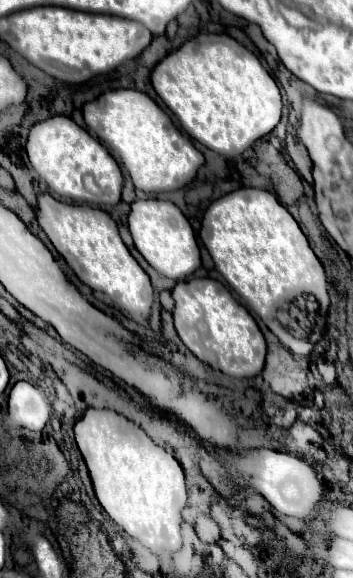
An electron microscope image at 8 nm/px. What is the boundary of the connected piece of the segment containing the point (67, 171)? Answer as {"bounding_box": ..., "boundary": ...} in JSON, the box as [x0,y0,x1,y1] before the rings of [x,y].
{"bounding_box":[26,116,122,206],"boundary":[[[52,116],[30,128],[26,142],[28,160],[40,178],[48,184],[48,190],[68,198],[76,204],[114,206],[120,202],[122,170],[110,152],[84,128],[80,128],[68,116]]]}

